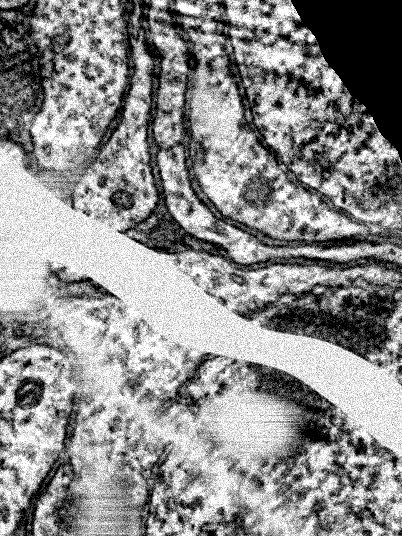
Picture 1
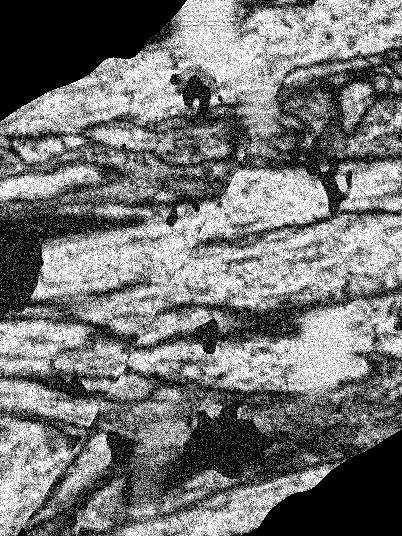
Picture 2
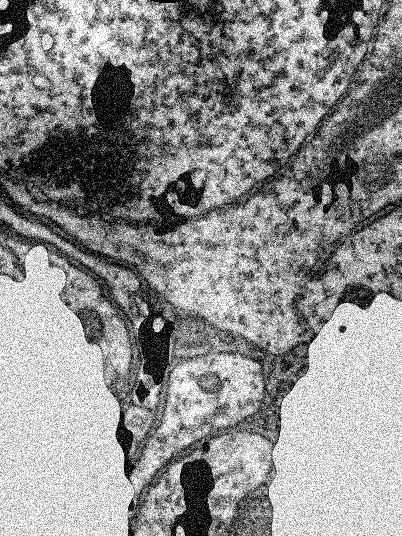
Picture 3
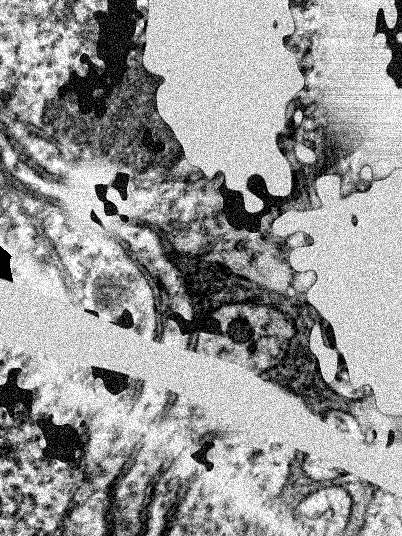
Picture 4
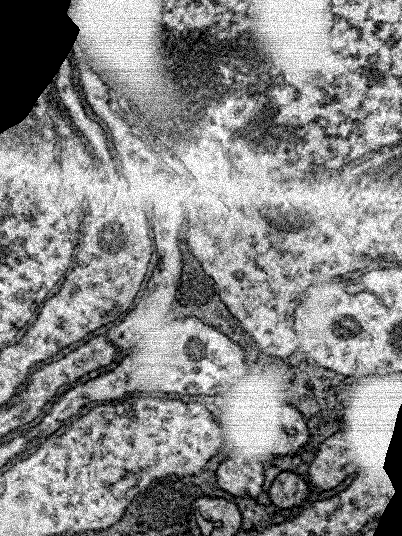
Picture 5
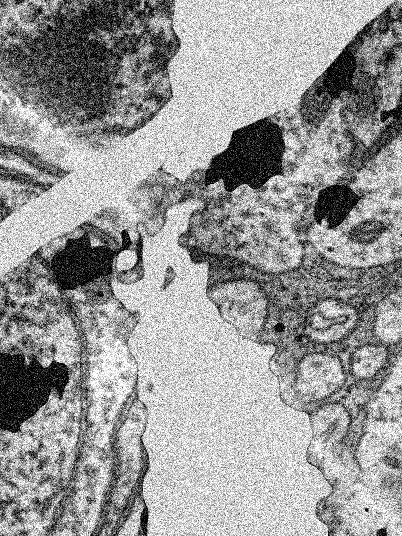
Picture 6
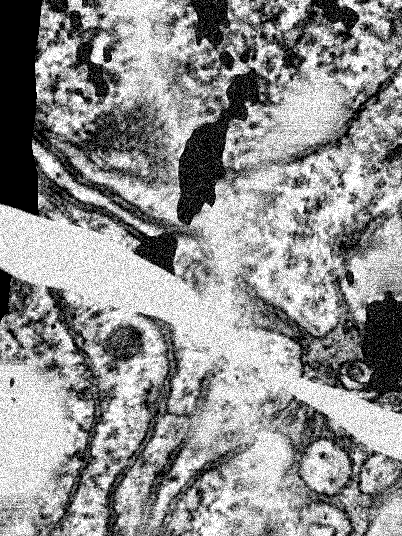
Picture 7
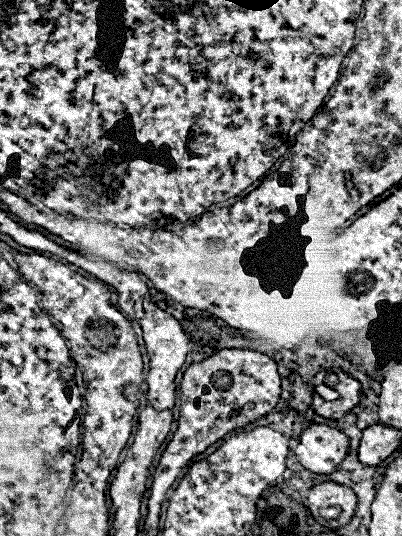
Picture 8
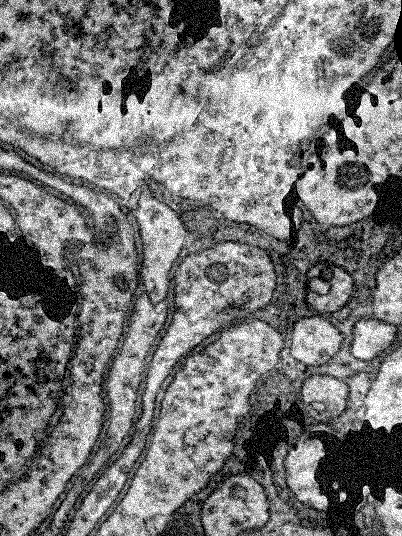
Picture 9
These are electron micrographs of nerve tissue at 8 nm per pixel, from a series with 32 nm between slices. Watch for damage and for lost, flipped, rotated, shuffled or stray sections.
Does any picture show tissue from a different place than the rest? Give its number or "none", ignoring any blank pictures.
2

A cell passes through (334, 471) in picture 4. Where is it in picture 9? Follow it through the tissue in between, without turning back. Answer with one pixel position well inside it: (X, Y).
(315, 341)

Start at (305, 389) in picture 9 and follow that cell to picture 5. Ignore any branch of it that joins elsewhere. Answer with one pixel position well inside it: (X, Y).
(223, 511)

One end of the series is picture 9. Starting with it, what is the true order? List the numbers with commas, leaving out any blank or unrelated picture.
9, 8, 7, 3, 1, 6, 5, 4

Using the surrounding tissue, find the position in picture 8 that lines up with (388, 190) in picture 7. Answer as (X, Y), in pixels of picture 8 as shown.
(336, 208)

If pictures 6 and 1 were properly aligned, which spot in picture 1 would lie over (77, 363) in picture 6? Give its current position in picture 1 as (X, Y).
(255, 105)

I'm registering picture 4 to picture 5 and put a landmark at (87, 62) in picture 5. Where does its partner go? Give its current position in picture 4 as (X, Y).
(23, 128)

